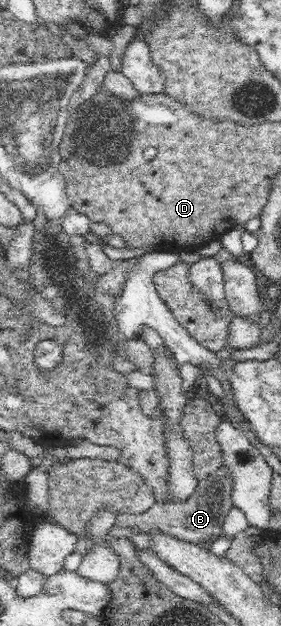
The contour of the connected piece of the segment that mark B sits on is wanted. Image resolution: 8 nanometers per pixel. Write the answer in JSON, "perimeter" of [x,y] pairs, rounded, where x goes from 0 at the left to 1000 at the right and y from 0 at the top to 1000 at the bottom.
{"perimeter":[[[794,741],[765,756],[712,765],[687,784],[687,791],[658,800],[552,802],[537,813],[523,813],[488,823],[463,819],[420,821],[409,840],[445,842],[473,847],[484,853],[537,853],[566,850],[587,856],[619,858],[644,864],[722,871],[744,864],[754,869],[776,858],[794,856],[794,839],[822,804],[829,788],[829,760],[815,748]]]}

